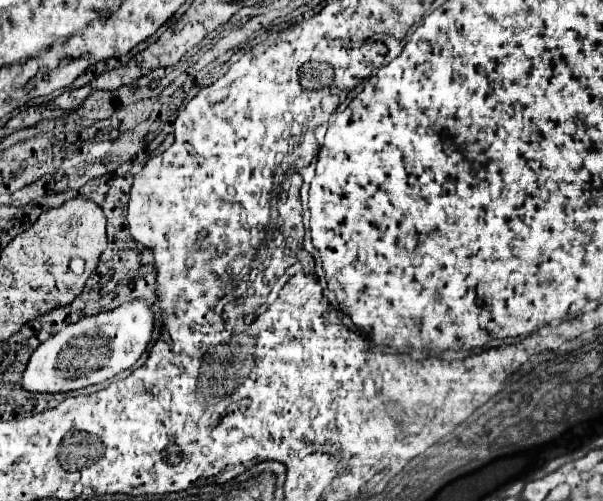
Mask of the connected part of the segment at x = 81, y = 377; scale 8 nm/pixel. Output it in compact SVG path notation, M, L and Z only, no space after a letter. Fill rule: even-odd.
M143 298L129 300L115 310L85 316L45 340L29 358L21 386L29 392L71 392L105 382L131 368L147 350L155 328L155 314Z

